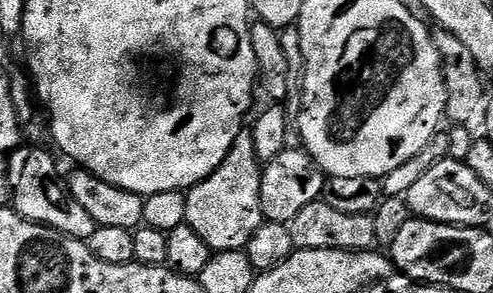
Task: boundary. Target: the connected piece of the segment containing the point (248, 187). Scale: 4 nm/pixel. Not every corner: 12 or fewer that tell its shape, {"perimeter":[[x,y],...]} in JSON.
{"perimeter":[[249,131],[186,193],[211,251],[245,250],[262,226],[263,162]]}

